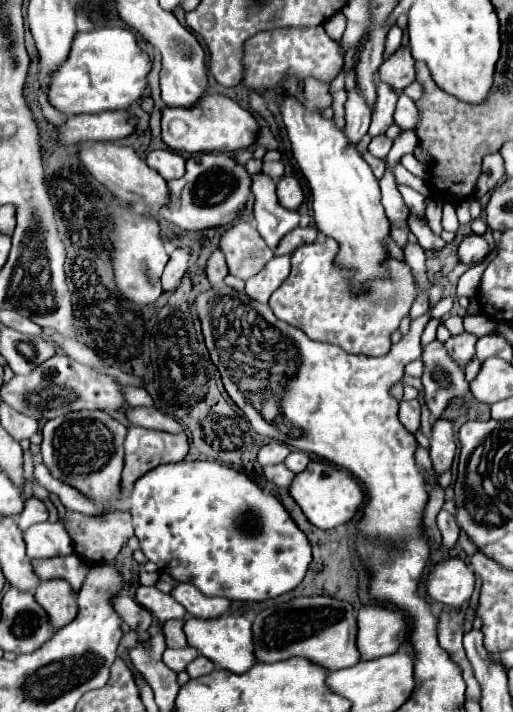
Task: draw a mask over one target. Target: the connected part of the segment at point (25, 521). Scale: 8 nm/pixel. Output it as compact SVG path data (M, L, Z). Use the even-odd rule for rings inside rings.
M32 496L32 498L26 500L24 512L18 514L18 528L26 530L28 526L32 526L36 522L46 522L46 520L48 520L48 508L46 508L46 504L40 498Z

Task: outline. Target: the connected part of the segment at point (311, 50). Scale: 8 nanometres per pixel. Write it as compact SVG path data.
M324 26L278 28L278 30L256 34L254 38L250 38L250 42L246 42L244 84L254 90L272 88L272 86L300 88L302 80L308 76L314 76L322 82L332 82L332 78L336 78L342 66L344 66L344 58L340 54L340 46L338 42L328 38Z

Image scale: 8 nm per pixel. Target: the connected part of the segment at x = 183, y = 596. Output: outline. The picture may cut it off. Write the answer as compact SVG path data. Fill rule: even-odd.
M178 584L170 596L196 618L218 618L230 608L230 600L204 596L194 584Z

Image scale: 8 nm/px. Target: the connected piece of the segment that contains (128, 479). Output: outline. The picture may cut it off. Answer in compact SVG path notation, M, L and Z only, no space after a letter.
M130 428L126 442L126 466L124 466L124 474L122 474L122 498L120 500L112 500L112 506L116 510L128 510L128 496L130 490L134 486L134 482L144 476L146 472L150 472L152 468L160 466L160 464L170 464L170 462L182 462L184 456L188 454L188 440L186 436L174 436L170 432L158 432L158 430L148 430L148 428Z

